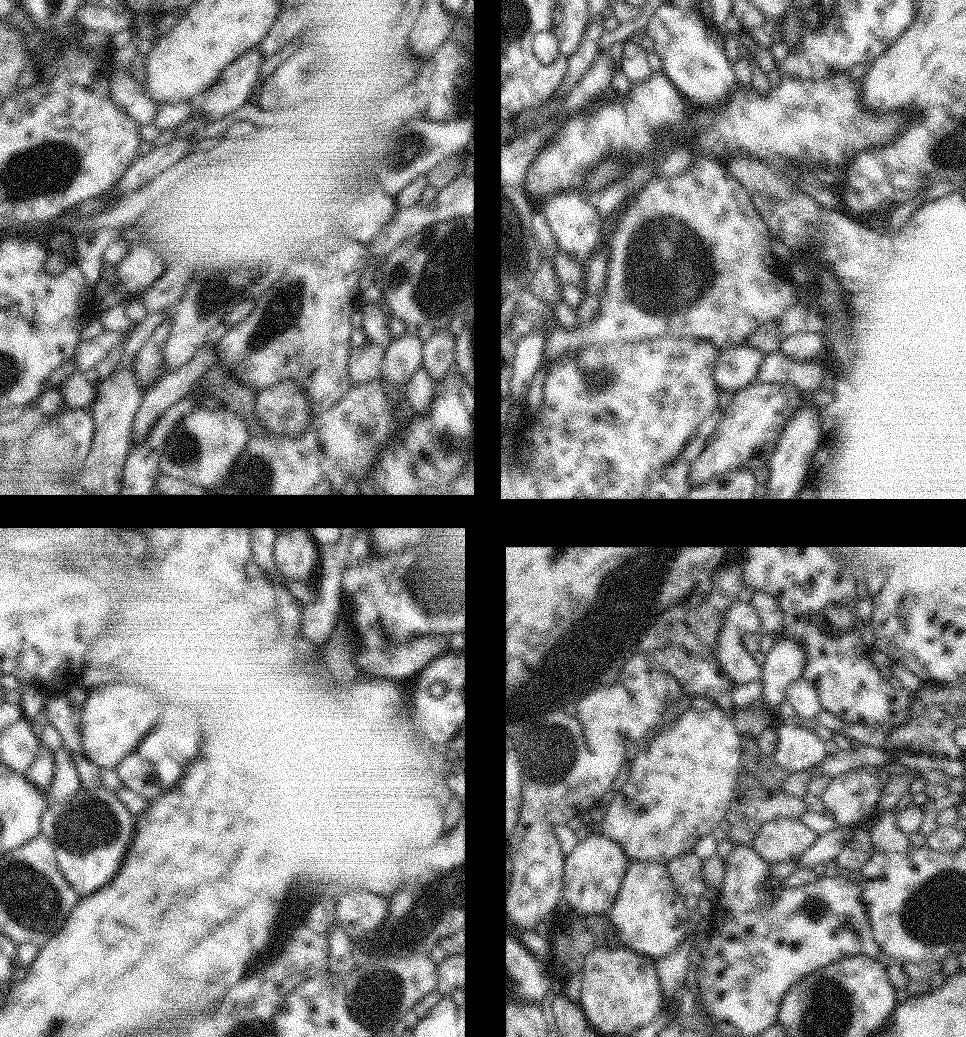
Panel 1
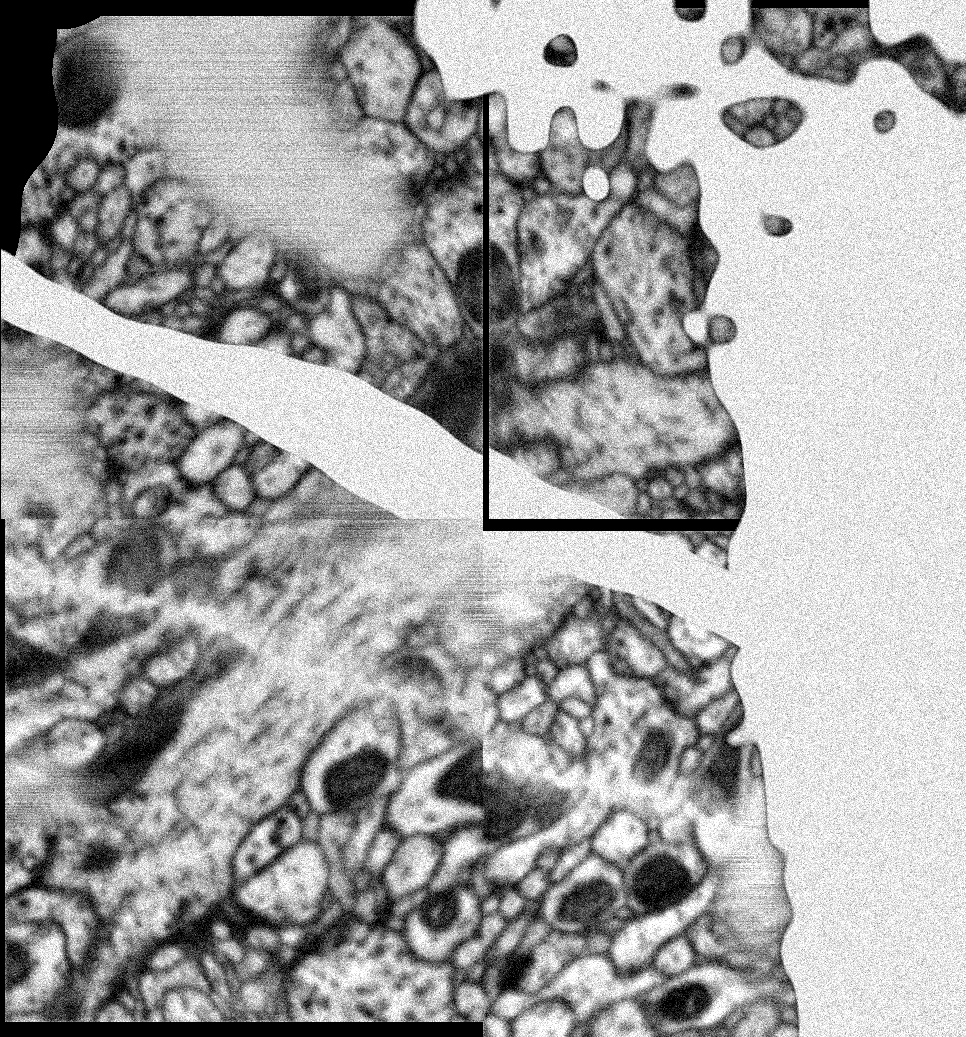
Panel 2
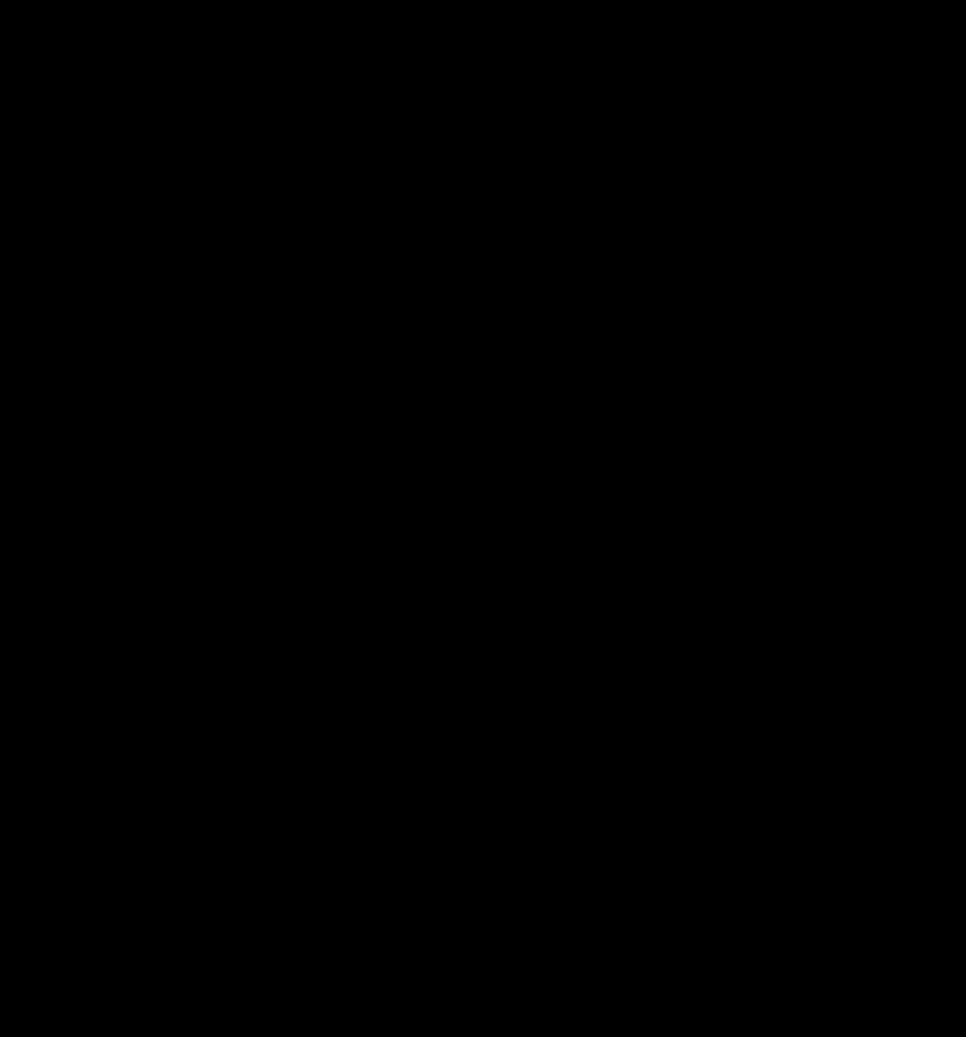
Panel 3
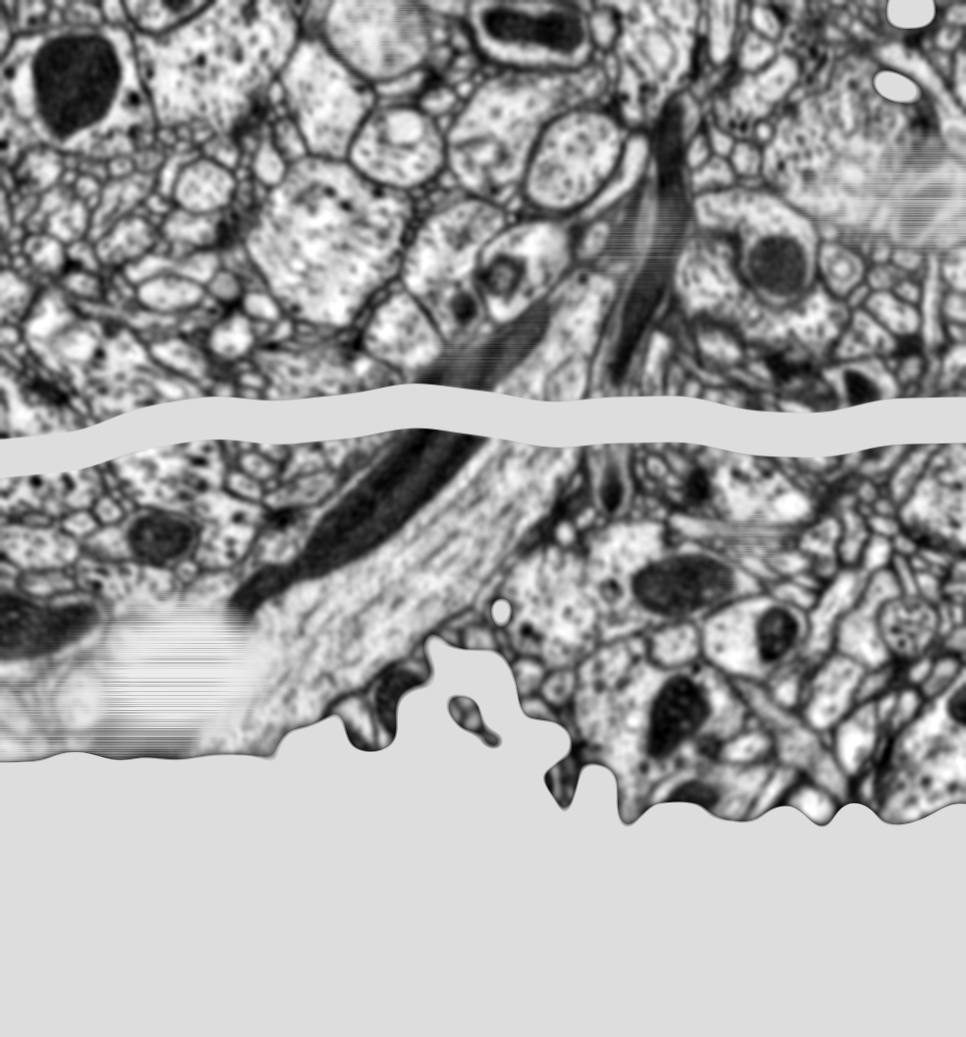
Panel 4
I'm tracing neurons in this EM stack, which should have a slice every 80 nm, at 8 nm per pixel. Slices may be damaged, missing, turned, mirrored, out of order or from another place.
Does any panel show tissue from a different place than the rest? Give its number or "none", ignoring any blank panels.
none

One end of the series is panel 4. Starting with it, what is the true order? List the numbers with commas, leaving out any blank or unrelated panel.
4, 1, 2

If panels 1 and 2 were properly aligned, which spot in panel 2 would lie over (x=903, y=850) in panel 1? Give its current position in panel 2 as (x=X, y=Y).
(x=124, y=157)

